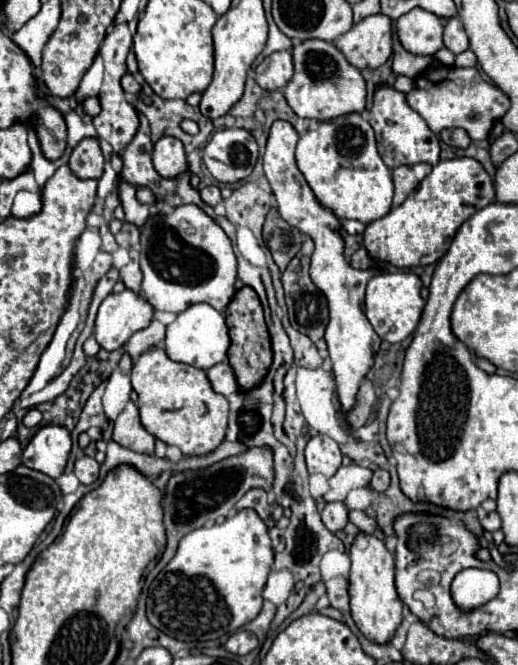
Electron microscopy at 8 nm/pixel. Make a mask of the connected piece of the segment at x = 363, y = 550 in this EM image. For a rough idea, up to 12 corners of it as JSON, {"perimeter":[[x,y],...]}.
{"perimeter":[[376,536],[350,546],[352,618],[388,644],[404,618],[394,554]]}

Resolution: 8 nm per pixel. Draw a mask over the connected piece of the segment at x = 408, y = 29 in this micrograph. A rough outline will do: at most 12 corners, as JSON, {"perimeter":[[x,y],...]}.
{"perimeter":[[422,8],[396,20],[398,40],[412,54],[444,46],[442,20]]}

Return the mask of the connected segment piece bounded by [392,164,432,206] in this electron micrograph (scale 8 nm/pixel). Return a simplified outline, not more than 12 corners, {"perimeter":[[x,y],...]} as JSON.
{"perimeter":[[430,164],[398,166],[394,178],[394,206],[430,174]]}

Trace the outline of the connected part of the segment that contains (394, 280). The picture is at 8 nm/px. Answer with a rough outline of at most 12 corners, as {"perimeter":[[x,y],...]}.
{"perimeter":[[414,272],[378,274],[366,318],[388,342],[408,338],[422,316]]}

